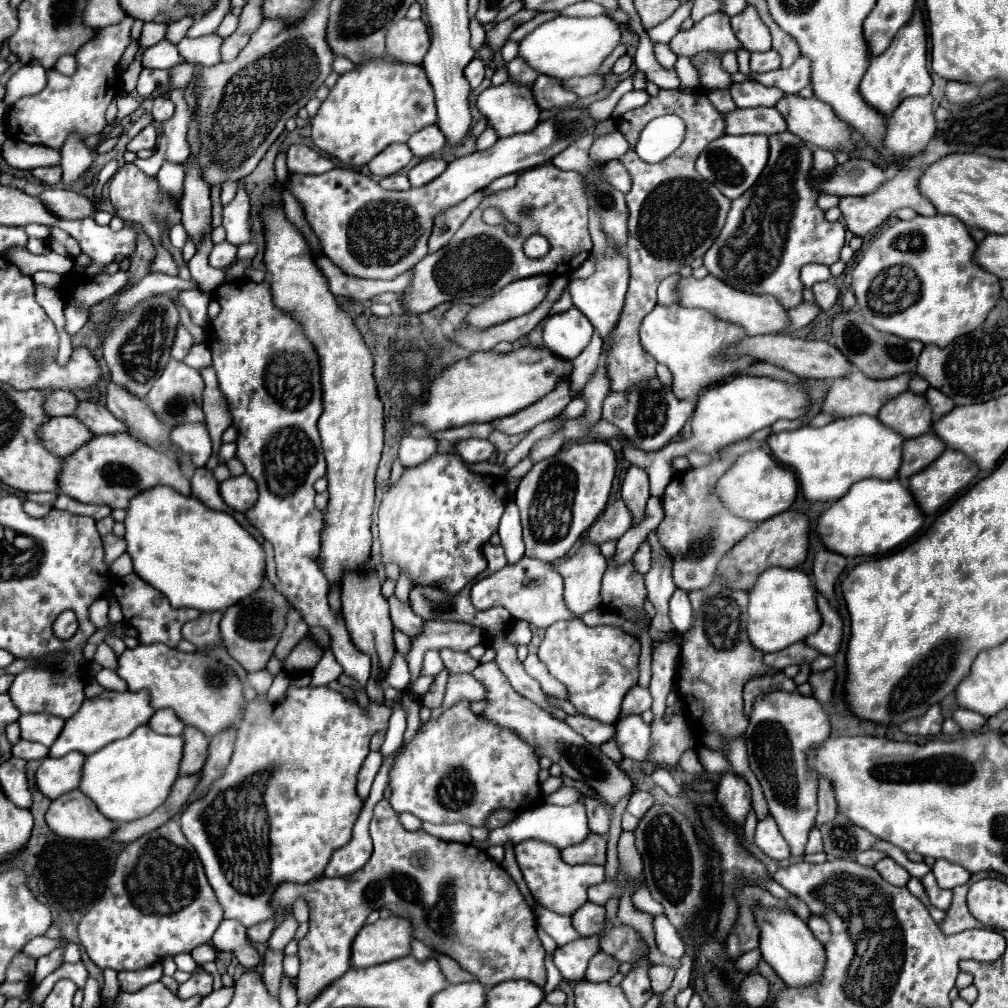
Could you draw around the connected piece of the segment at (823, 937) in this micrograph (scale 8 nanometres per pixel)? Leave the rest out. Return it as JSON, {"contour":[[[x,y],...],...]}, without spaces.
{"contour":[[[810,915],[806,923],[808,923],[810,931],[816,935],[816,939],[818,939],[820,943],[826,943],[826,941],[830,939],[830,927],[828,927],[828,923],[826,923],[824,917],[820,917],[820,915]]]}

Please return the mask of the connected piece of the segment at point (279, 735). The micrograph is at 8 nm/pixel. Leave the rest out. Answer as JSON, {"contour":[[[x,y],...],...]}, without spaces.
{"contour":[[[288,687],[286,695],[270,709],[264,707],[264,699],[256,697],[256,701],[248,703],[244,709],[244,717],[240,721],[238,727],[238,741],[236,741],[236,749],[232,755],[232,761],[228,763],[228,767],[224,769],[224,775],[220,775],[220,779],[216,779],[216,783],[212,783],[212,787],[208,789],[208,795],[204,795],[204,799],[194,799],[180,815],[180,827],[184,837],[190,841],[190,845],[196,849],[208,883],[212,885],[218,903],[224,909],[224,917],[226,919],[238,919],[244,927],[252,927],[256,923],[262,923],[266,919],[272,917],[272,907],[270,907],[270,897],[274,893],[274,889],[282,883],[282,881],[292,881],[292,883],[308,883],[312,879],[318,879],[324,875],[324,869],[328,865],[328,859],[332,857],[332,853],[340,847],[346,845],[352,837],[352,827],[358,819],[358,813],[362,809],[362,799],[356,793],[356,775],[366,759],[366,755],[370,753],[370,739],[374,733],[384,731],[388,727],[388,719],[392,715],[392,709],[386,705],[378,705],[374,701],[370,701],[370,705],[366,709],[362,709],[356,701],[346,699],[340,691],[330,691],[328,687]]]}

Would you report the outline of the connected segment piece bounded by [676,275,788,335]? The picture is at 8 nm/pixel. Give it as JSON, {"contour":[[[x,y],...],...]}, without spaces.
{"contour":[[[706,275],[704,279],[696,277],[682,277],[678,281],[678,303],[682,307],[694,307],[694,309],[704,309],[718,319],[724,319],[728,323],[736,323],[744,327],[746,335],[766,335],[766,333],[780,333],[788,325],[788,313],[772,295],[752,295],[738,291],[714,275]]]}

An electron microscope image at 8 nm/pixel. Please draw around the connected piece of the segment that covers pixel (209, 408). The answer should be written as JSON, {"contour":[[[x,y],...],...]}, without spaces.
{"contour":[[[206,367],[204,371],[200,371],[206,387],[204,387],[204,415],[206,415],[206,427],[210,431],[210,437],[212,437],[212,447],[214,447],[214,453],[218,453],[222,441],[222,433],[228,429],[230,425],[230,413],[228,413],[228,405],[218,389],[218,383],[216,383],[216,373],[212,367]]]}

